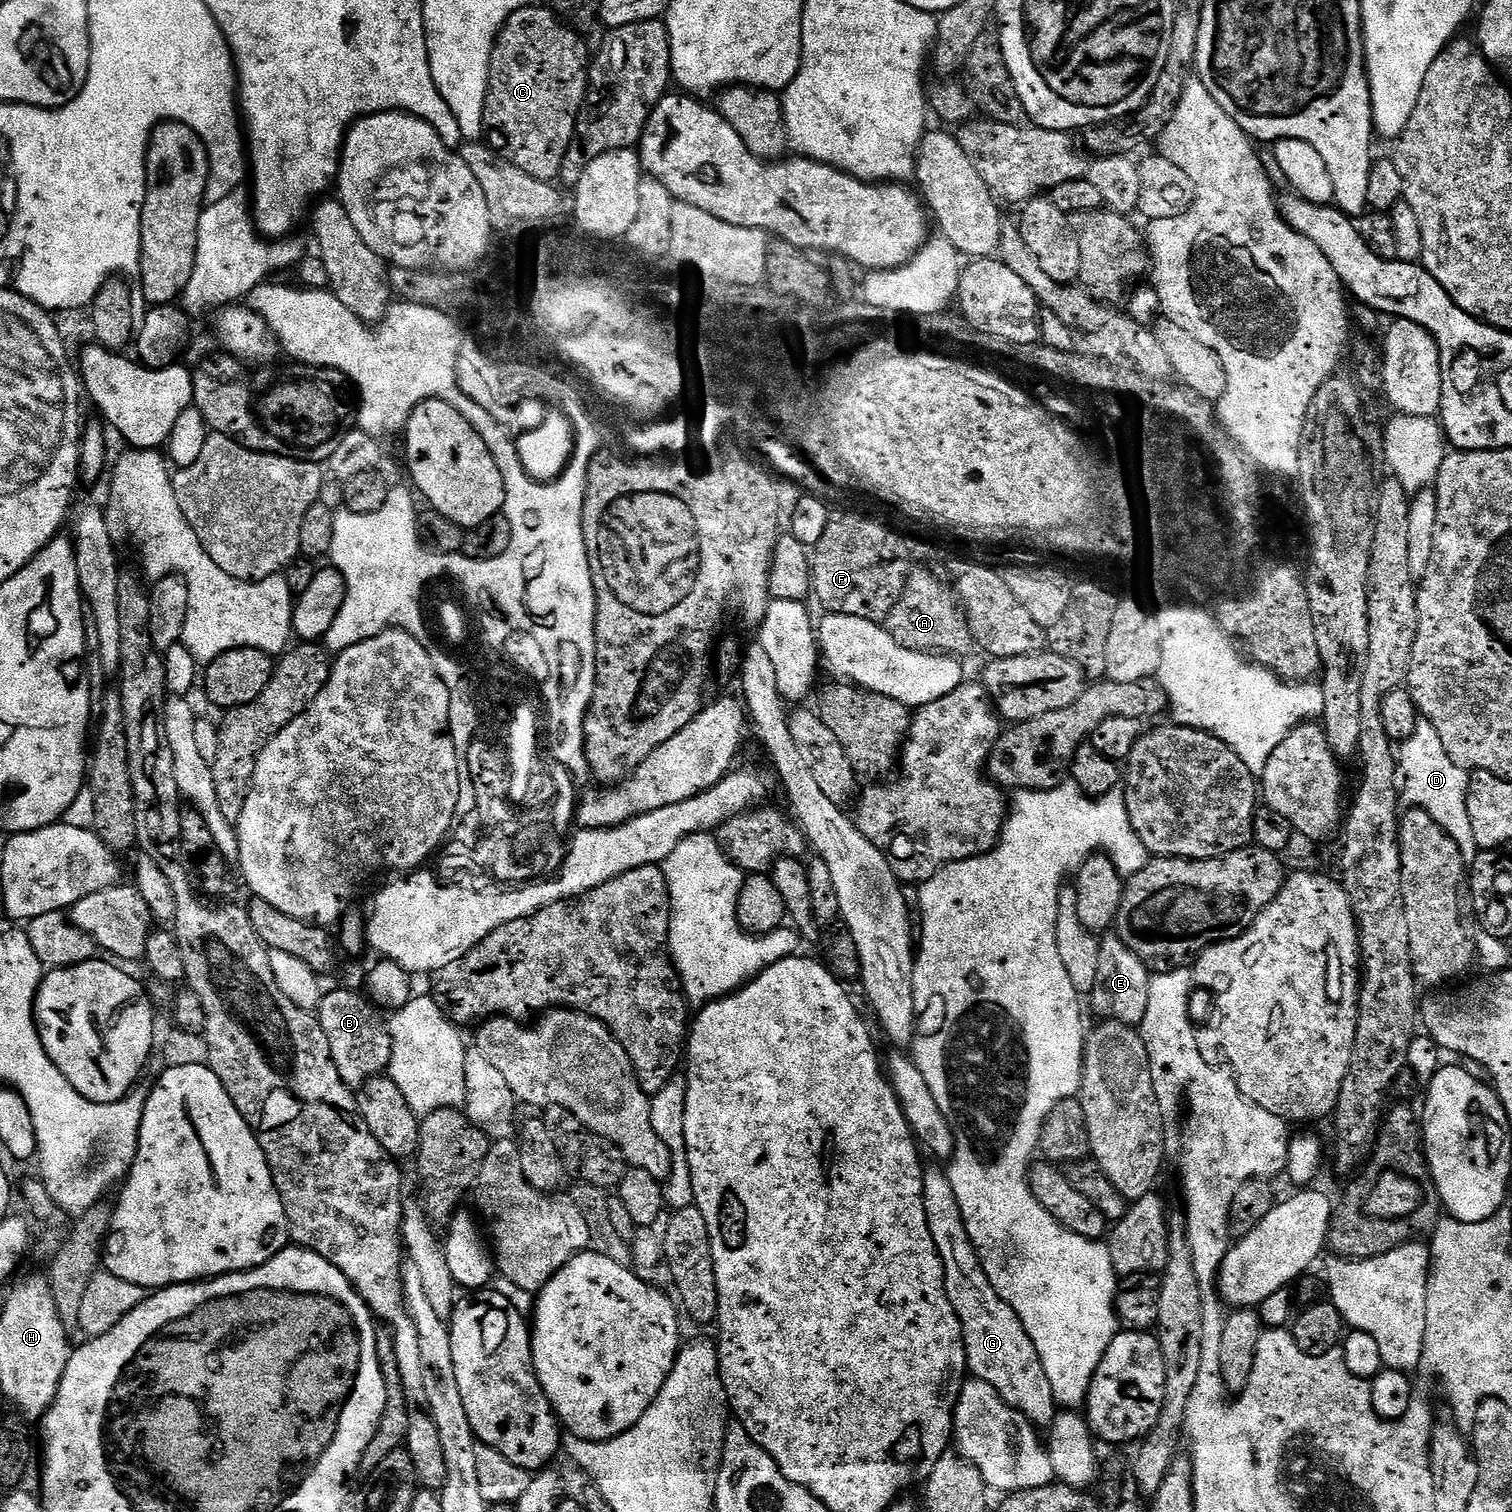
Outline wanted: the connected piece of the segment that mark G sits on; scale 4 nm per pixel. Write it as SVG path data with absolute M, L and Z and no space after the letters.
M929 1167L925 1171L924 1205L934 1246L938 1246L942 1258L946 1298L950 1298L954 1314L958 1314L958 1322L962 1322L969 1373L975 1379L990 1382L1000 1397L1037 1429L1051 1429L1058 1405L1054 1390L1050 1390L1050 1378L1046 1378L1046 1370L1042 1370L1042 1358L1038 1358L1038 1350L1034 1350L1034 1342L1030 1342L1030 1334L1026 1334L1026 1326L1022 1326L1018 1314L1014 1314L998 1290L990 1286L986 1270L982 1270L982 1262L974 1250L974 1242L970 1242L970 1234L966 1234L966 1222L962 1220L954 1186L950 1186L950 1178L943 1167Z

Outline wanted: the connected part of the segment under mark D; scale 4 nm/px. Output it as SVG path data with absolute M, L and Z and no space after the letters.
M1421 718L1415 726L1415 732L1408 740L1403 741L1398 748L1397 769L1400 777L1401 803L1407 808L1425 809L1428 814L1446 832L1454 842L1458 843L1459 852L1463 855L1465 863L1470 864L1475 860L1480 849L1474 840L1474 828L1470 821L1469 806L1466 798L1469 797L1470 774L1464 768L1458 767L1450 759L1450 754L1446 753L1446 748L1442 745L1442 738L1438 735L1438 730L1426 719Z

